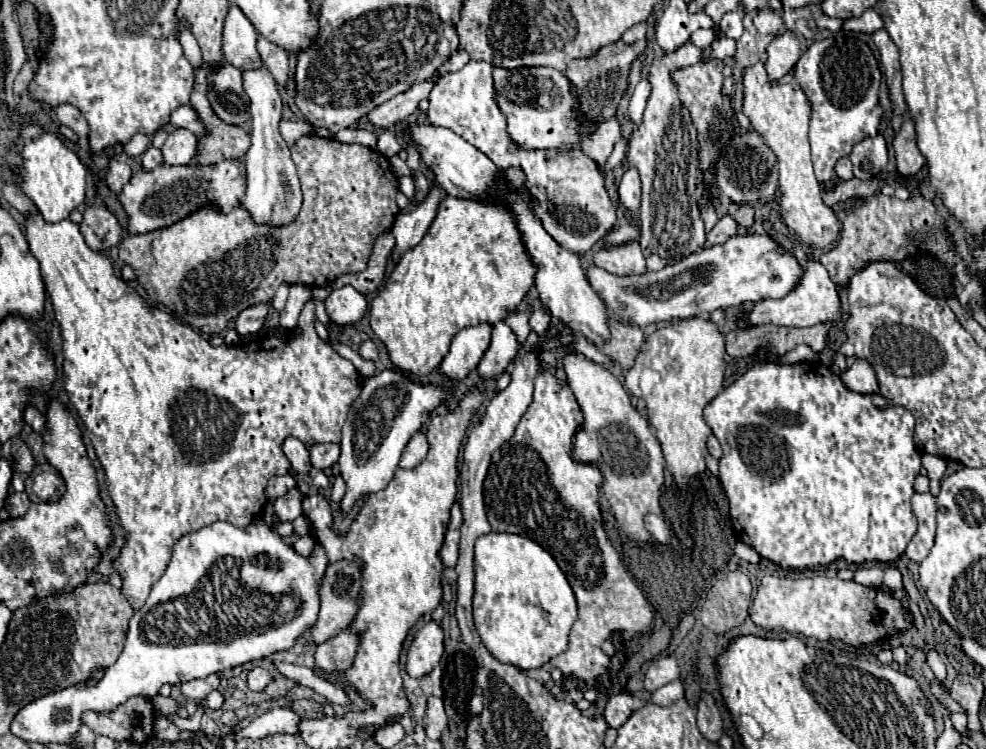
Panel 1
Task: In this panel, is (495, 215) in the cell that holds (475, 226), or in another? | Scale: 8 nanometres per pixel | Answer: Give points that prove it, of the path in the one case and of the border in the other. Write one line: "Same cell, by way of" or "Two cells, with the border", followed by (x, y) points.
Same cell, by way of (483, 230)

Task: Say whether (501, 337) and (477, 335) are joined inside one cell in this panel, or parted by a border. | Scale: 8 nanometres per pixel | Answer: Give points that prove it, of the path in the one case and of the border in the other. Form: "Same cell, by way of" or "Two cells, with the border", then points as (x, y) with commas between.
Two cells, with the border (476, 371), (478, 364), (480, 364), (480, 360), (482, 360), (484, 354), (486, 353), (486, 350), (489, 348), (491, 342), (492, 325)

